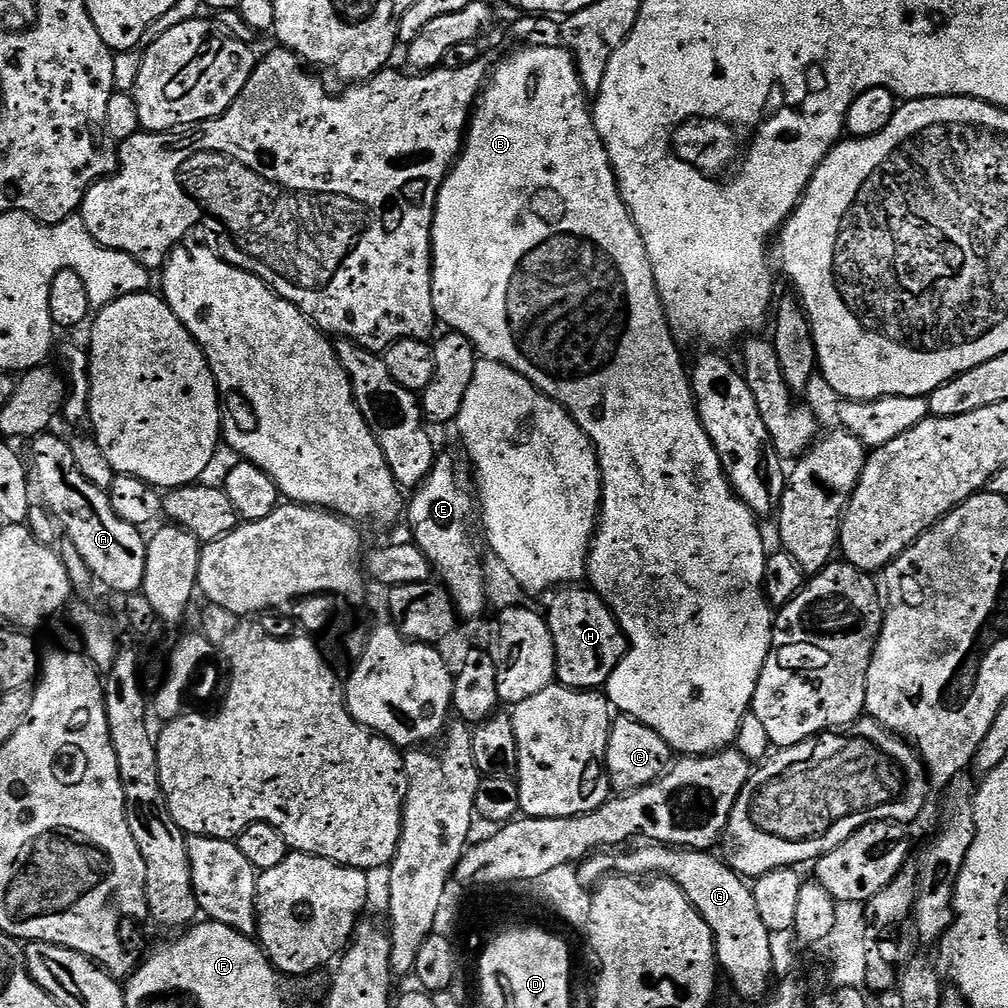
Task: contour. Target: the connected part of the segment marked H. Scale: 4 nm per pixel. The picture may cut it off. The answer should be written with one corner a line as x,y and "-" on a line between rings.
580,586
561,587
546,611
556,651
556,680
566,688
600,690
628,652
628,637
598,593
588,586
576,587

